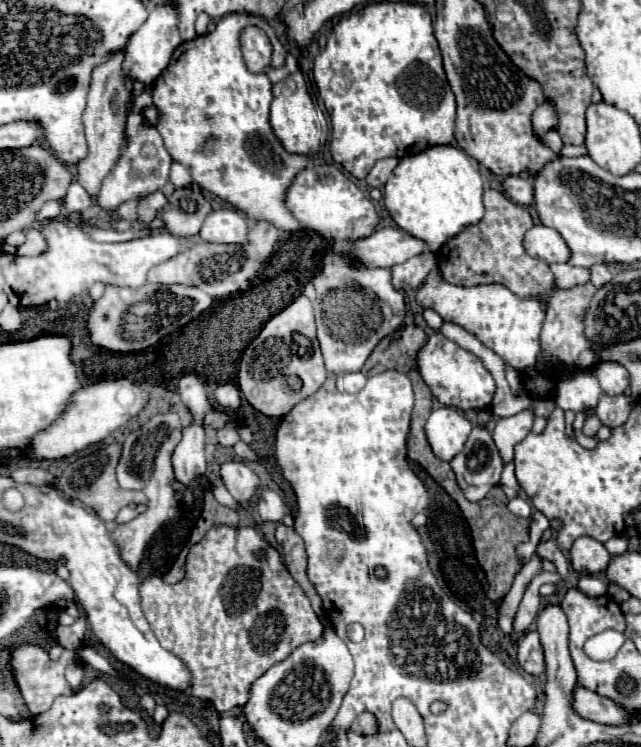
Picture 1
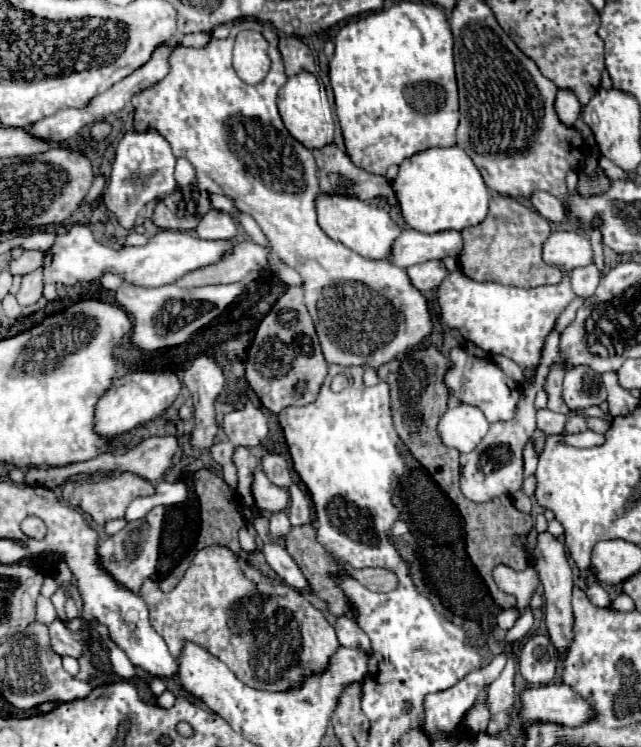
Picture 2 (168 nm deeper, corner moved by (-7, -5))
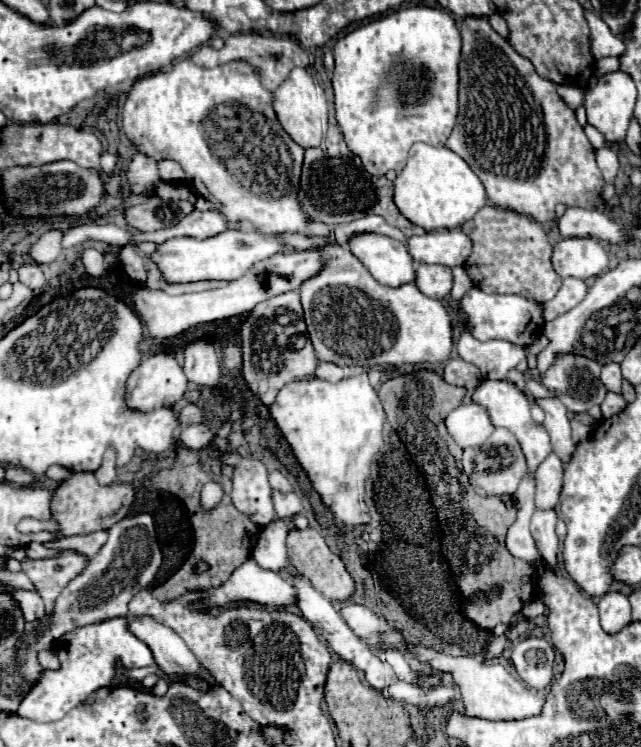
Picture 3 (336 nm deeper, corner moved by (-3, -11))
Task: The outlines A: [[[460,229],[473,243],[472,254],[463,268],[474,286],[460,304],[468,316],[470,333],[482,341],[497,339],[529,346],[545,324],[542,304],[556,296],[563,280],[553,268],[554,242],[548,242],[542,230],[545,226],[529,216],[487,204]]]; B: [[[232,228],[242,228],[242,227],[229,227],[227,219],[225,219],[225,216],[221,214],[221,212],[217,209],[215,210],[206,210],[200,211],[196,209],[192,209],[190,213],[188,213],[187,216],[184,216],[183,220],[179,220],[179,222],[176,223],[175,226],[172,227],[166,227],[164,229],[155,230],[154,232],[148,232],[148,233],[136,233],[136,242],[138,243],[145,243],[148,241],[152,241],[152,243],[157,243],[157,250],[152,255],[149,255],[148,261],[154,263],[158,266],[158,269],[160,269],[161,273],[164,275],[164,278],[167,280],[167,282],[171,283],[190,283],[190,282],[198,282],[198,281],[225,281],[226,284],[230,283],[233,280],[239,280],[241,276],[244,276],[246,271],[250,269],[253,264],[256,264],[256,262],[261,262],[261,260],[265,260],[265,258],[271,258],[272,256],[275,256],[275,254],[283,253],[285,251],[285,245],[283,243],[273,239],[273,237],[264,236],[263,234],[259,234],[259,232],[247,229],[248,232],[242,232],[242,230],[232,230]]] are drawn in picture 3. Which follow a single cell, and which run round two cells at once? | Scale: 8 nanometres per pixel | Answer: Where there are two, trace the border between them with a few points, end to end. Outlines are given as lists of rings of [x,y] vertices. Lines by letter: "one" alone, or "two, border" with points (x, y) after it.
A: two, border (474, 286), (476, 285), (486, 292), (523, 295), (541, 304)
B: two, border (229, 227), (202, 239), (188, 235), (175, 236), (157, 245)

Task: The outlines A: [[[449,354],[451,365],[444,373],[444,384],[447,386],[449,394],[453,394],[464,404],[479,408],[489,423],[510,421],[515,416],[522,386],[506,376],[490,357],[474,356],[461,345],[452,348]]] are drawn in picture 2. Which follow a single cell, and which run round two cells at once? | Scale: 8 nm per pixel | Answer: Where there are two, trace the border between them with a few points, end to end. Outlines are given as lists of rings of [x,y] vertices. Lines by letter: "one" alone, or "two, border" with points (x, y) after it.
A: one

